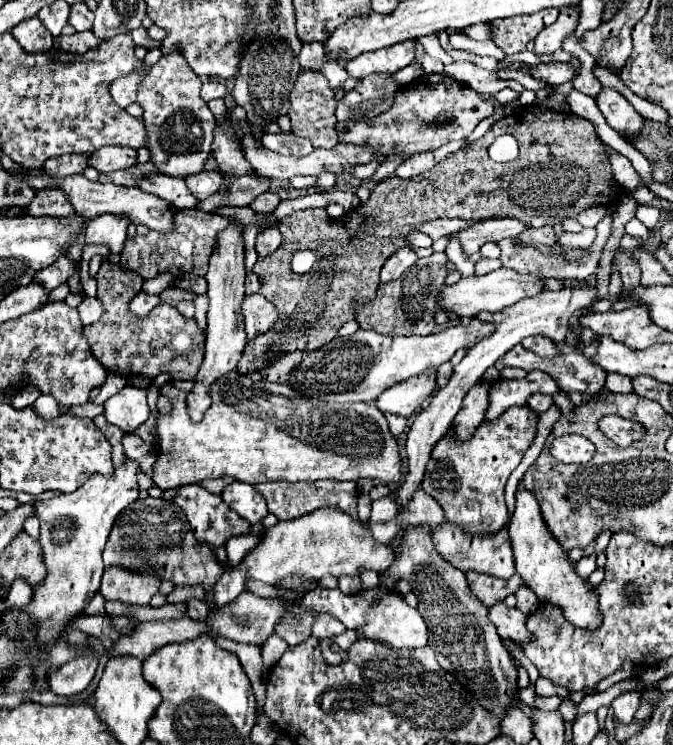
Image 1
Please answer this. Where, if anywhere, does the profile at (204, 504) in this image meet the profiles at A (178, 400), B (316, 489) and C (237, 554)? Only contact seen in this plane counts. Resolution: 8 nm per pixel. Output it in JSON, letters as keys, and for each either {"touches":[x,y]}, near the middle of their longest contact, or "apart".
{"A":{"touches":[190,483]},"B":"apart","C":{"touches":[235,536]}}

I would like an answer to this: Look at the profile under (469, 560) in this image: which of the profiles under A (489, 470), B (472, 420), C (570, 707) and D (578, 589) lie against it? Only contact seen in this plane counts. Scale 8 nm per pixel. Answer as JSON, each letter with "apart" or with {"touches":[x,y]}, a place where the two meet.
{"A":{"touches":[472,532]},"B":"apart","C":"apart","D":{"touches":[511,549]}}

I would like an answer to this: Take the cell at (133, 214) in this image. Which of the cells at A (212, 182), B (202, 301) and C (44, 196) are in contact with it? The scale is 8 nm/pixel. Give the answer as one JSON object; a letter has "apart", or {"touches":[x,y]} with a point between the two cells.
{"A":"apart","B":"apart","C":{"touches":[65,194]}}

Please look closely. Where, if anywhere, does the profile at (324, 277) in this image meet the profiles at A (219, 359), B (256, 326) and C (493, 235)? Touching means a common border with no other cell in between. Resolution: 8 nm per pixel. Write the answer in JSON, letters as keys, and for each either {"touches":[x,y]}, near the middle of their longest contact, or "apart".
{"A":{"touches":[241,354]},"B":{"touches":[276,315]},"C":{"touches":[506,217]}}

